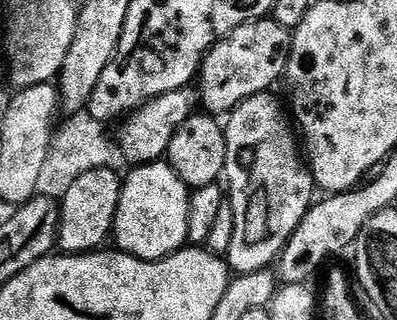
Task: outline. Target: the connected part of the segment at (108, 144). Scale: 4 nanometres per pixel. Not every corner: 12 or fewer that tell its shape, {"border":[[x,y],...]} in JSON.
{"border":[[89,109],[51,138],[41,197],[60,200],[85,172],[130,163]]}

